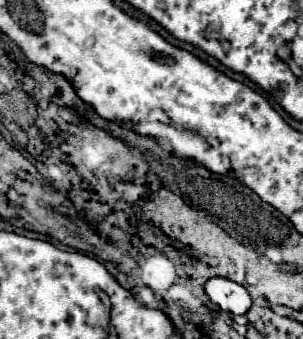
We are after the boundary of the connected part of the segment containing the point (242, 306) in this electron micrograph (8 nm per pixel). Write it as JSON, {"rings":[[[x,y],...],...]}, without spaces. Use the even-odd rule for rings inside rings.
{"rings":[[[209,278],[205,282],[205,294],[213,304],[231,314],[245,314],[251,308],[249,292],[241,284],[227,278]]]}

